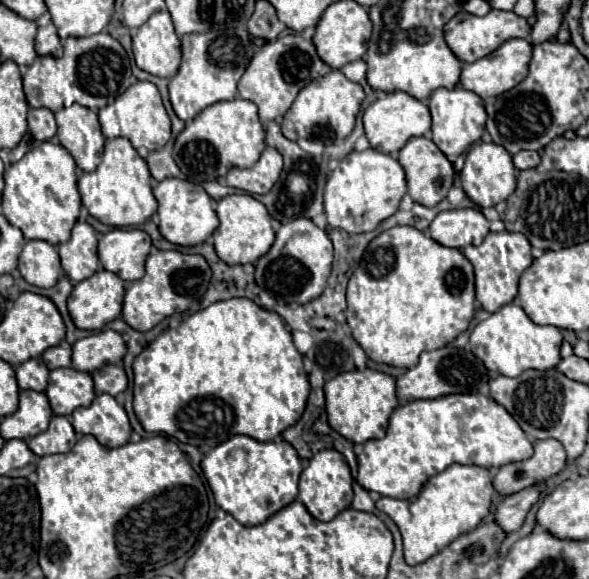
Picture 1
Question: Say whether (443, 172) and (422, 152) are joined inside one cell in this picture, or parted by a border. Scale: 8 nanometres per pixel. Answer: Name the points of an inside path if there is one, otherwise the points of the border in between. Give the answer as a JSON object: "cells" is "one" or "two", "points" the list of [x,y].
{"cells":"one","points":[[444,164]]}

